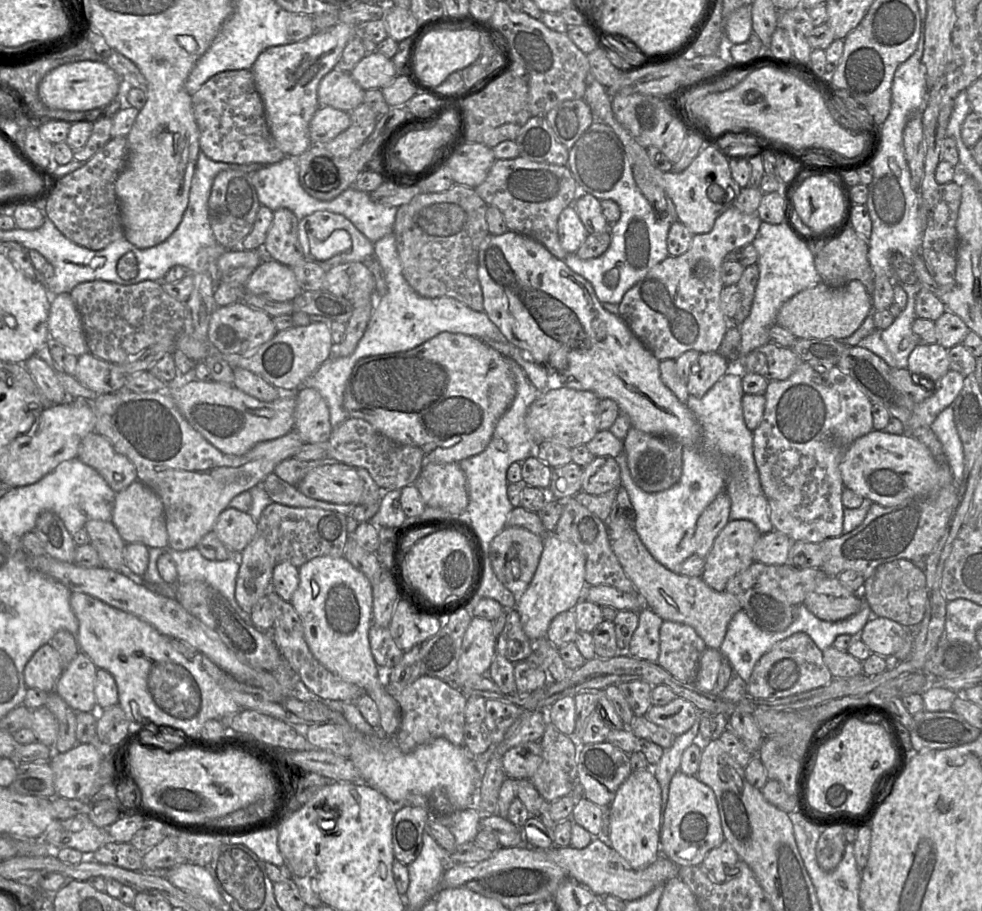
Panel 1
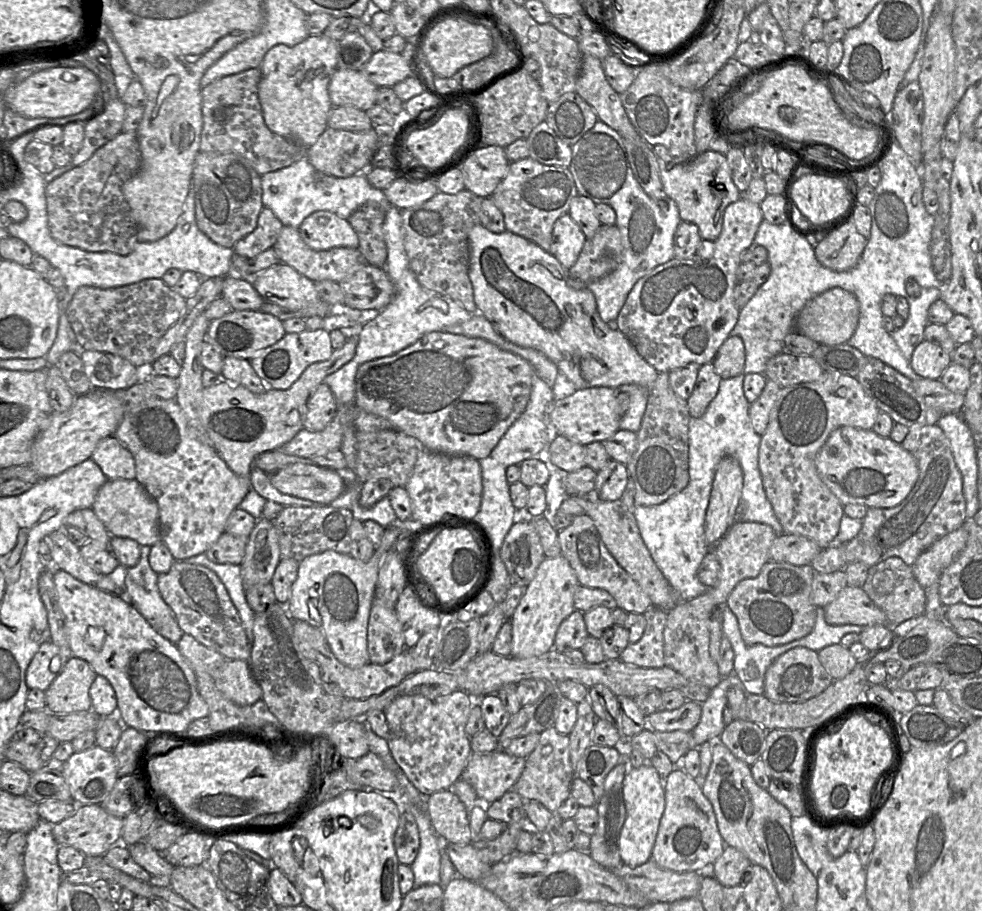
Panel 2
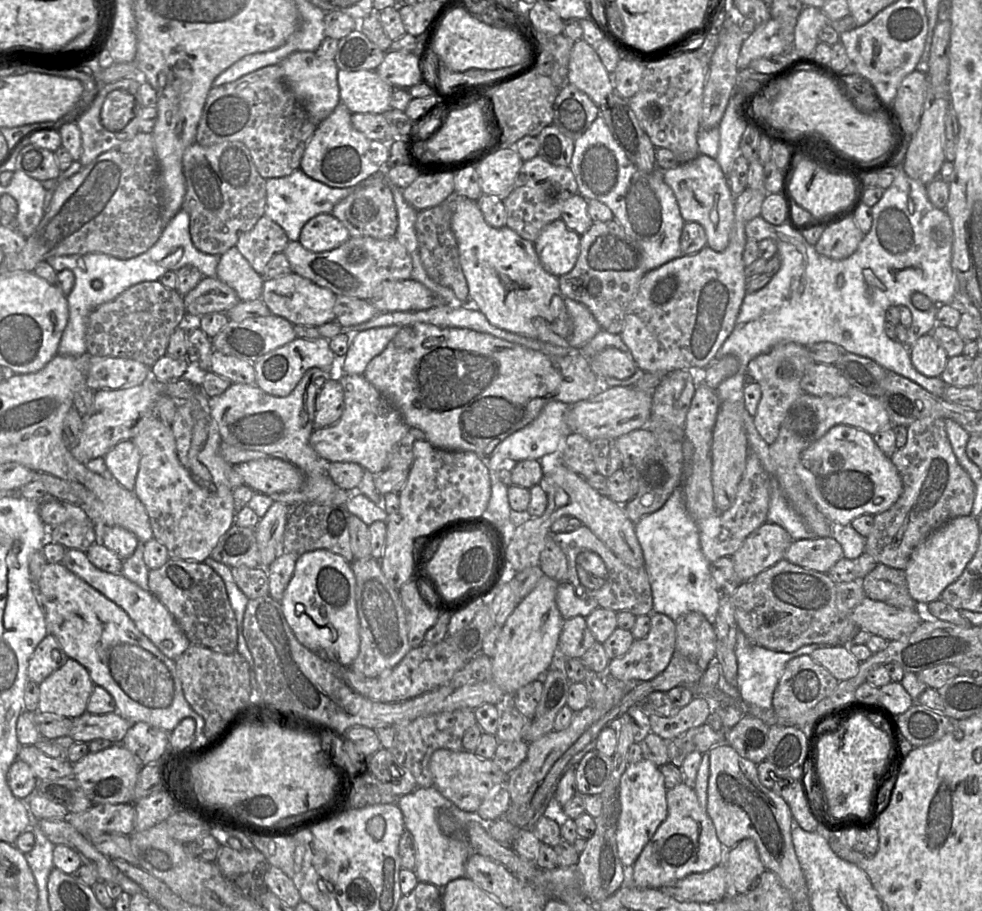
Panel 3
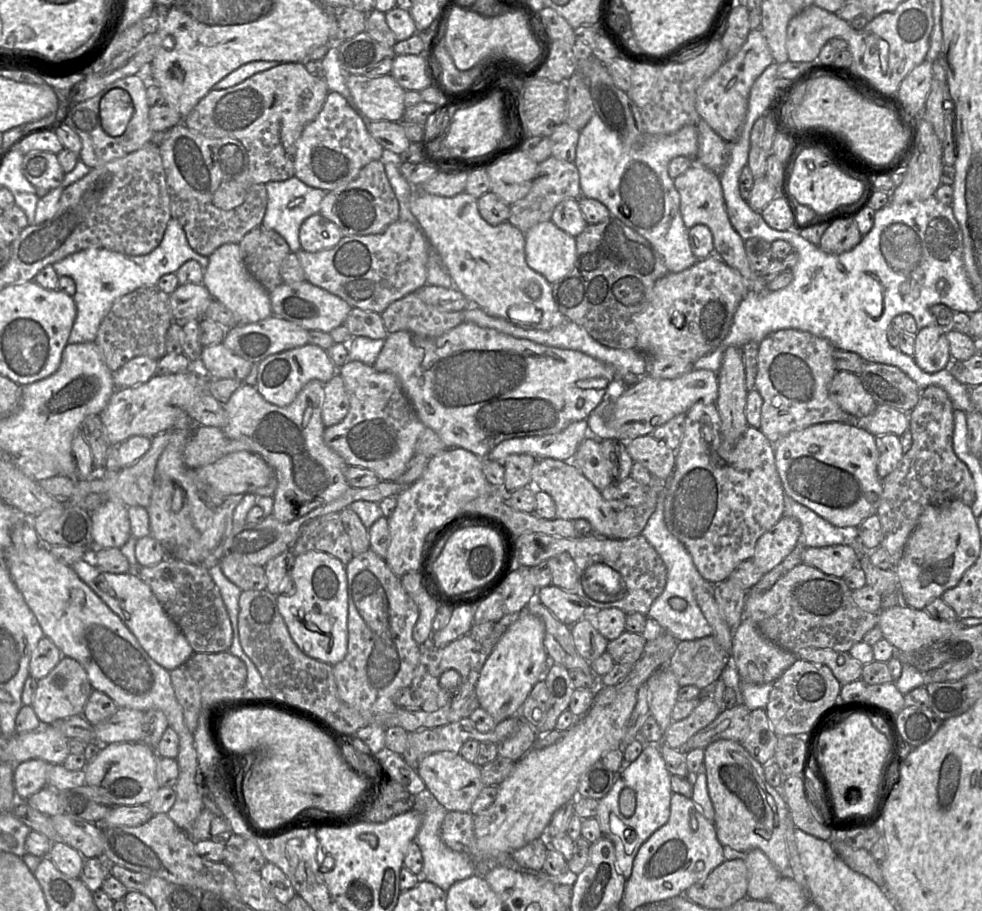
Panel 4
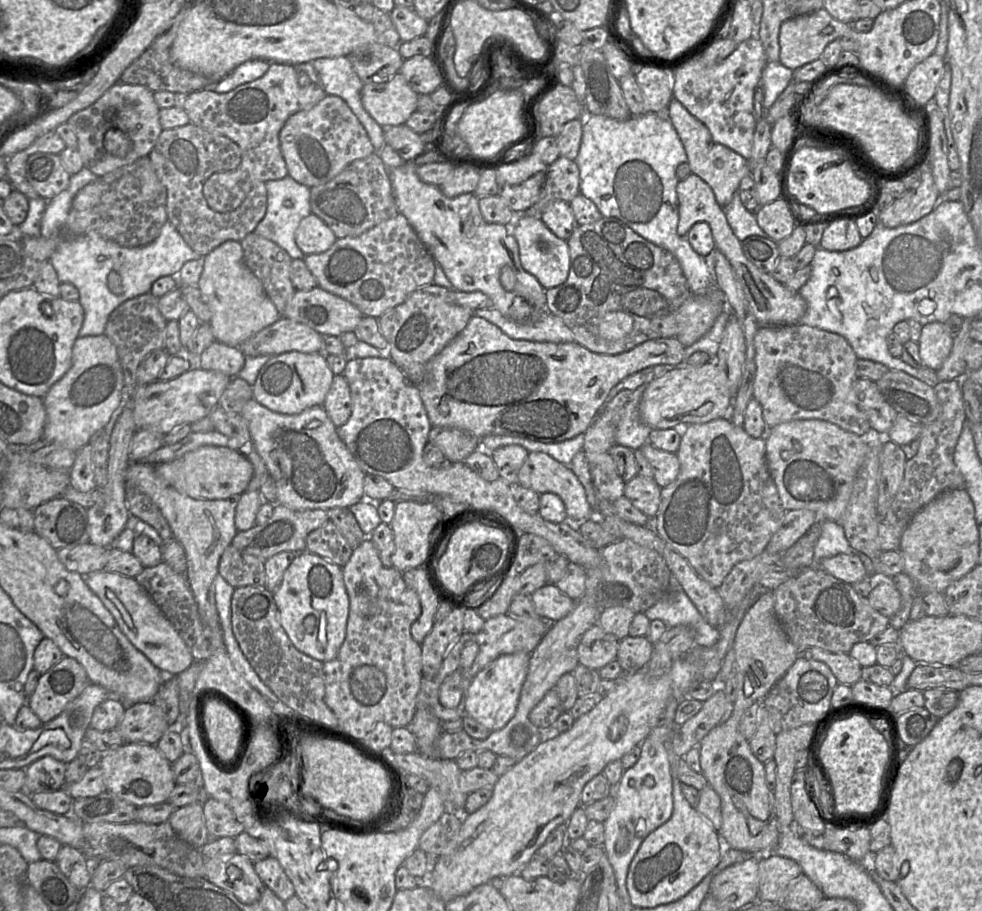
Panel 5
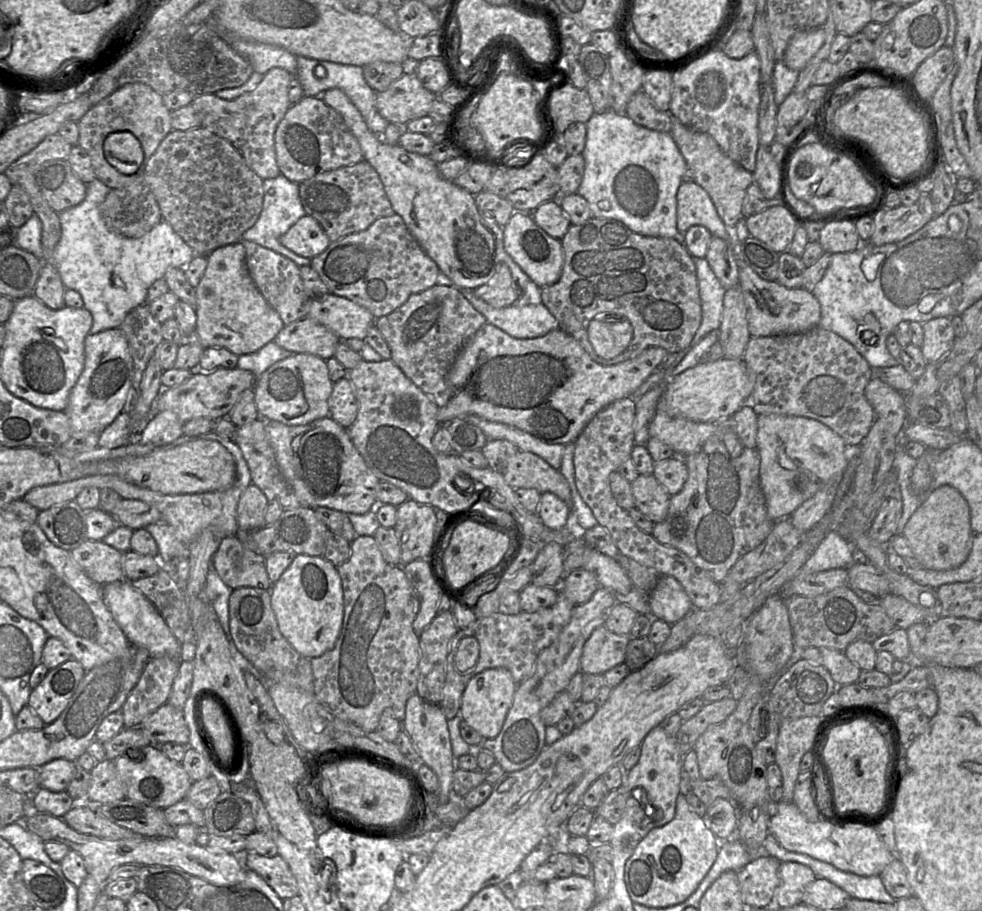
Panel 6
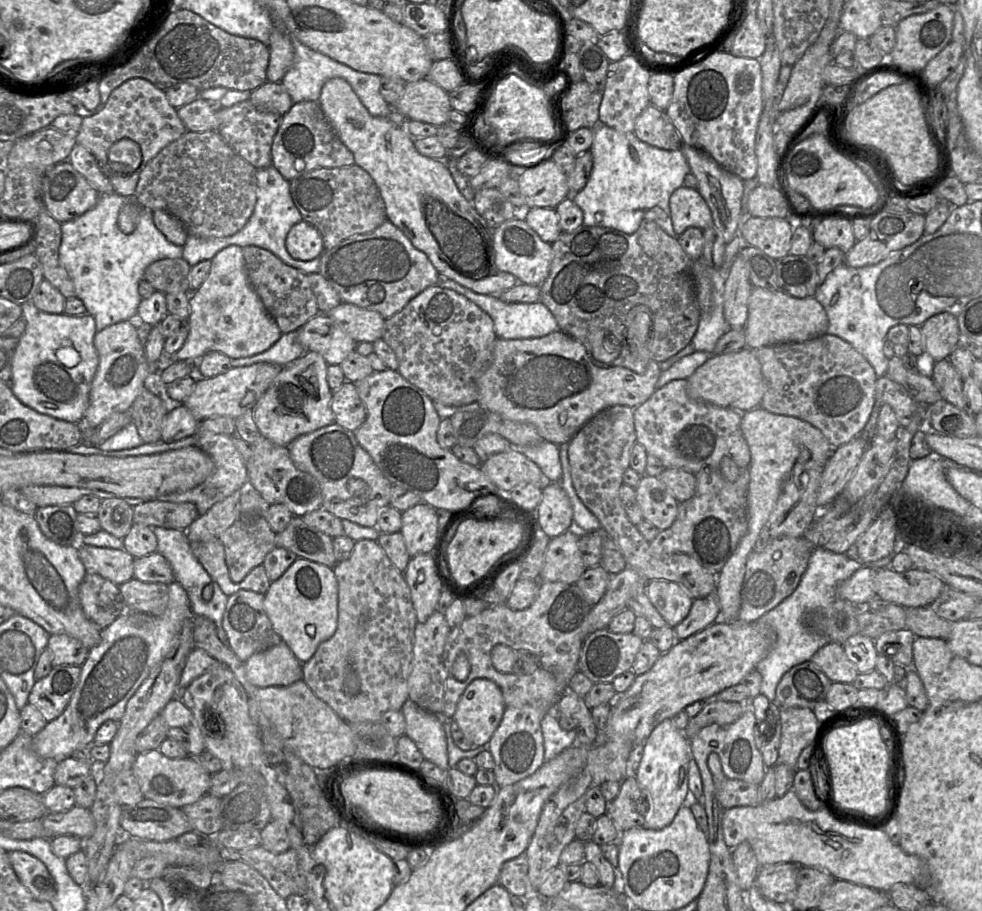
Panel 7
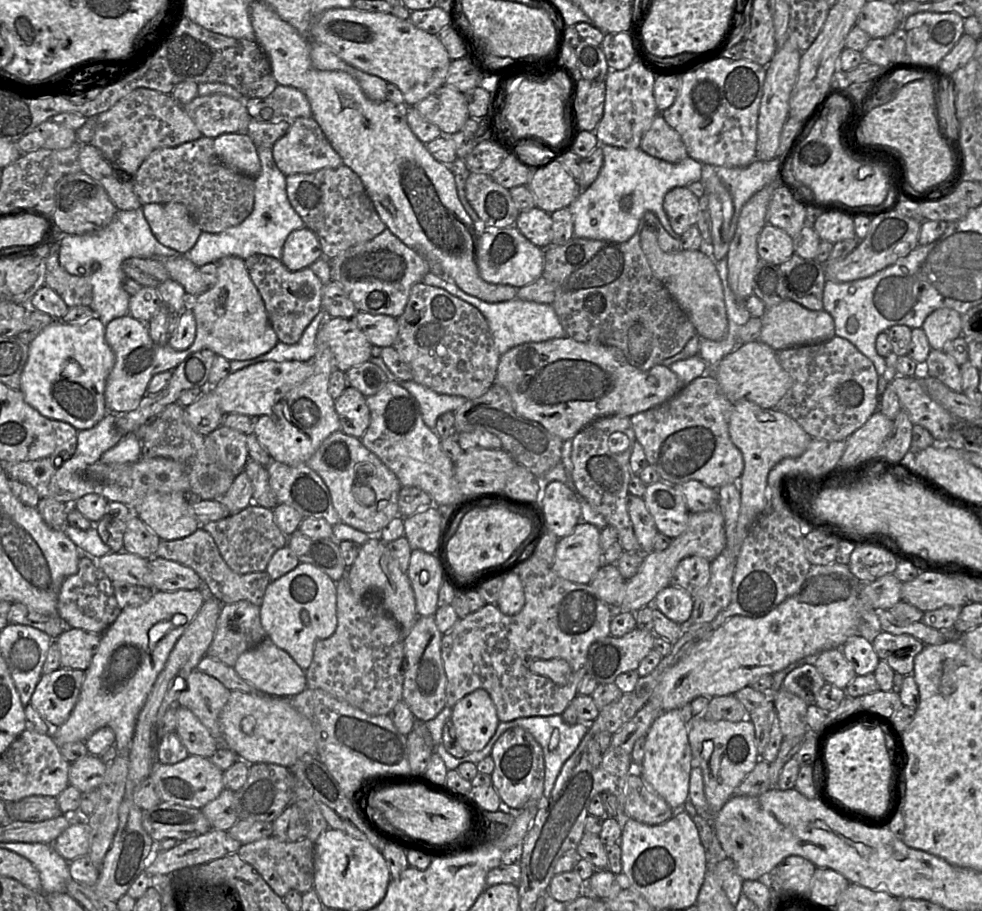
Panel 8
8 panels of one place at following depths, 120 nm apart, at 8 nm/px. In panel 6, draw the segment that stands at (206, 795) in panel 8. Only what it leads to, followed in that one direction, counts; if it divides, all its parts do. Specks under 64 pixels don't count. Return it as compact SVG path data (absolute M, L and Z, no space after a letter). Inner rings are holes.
M160 745L132 748L113 760L118 777L126 789L126 798L164 809L186 798L192 781L181 762L168 758Z

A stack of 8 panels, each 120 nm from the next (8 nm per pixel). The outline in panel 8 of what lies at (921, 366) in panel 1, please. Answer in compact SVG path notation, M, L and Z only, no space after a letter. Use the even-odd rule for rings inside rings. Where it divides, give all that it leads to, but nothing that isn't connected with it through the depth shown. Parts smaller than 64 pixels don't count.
M939 308L927 316L921 328L931 349L945 350L948 343L962 335L961 314L951 308Z

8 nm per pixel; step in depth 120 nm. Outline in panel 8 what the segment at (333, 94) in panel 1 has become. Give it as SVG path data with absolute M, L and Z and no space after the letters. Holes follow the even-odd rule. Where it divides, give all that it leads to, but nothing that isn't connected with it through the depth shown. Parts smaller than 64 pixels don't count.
M447 85L438 88L414 108L424 119L436 125L442 135L461 131L470 118L465 95Z

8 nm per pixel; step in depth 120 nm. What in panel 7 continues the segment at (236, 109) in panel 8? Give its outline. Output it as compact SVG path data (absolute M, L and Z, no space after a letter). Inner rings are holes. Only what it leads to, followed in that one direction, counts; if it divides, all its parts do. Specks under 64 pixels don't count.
M198 97L194 101L177 109L177 114L187 131L206 132L215 130L218 132L217 109L219 103L211 103Z

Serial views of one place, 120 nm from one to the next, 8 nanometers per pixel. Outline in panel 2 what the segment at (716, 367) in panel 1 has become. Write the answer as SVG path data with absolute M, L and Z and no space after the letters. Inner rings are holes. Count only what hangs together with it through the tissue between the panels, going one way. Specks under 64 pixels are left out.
M713 362L699 367L693 392L687 400L691 417L699 418L704 415L718 393L721 380L722 378L715 372Z

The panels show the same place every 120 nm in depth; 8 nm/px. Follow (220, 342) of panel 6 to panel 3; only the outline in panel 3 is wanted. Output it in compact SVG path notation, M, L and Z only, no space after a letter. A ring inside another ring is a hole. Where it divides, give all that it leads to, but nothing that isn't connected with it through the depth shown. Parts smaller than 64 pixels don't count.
M236 246L220 255L216 277L233 288L241 301L262 297L264 278L255 272Z

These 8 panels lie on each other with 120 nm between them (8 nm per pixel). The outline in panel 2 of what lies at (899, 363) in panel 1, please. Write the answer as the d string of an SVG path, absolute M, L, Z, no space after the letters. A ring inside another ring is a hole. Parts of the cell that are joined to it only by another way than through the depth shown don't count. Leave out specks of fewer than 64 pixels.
M921 288L921 294L917 298L910 297L906 292L908 318L901 328L895 329L890 335L909 362L916 346L924 340L924 329L929 323L928 309L940 299L940 292L940 288Z

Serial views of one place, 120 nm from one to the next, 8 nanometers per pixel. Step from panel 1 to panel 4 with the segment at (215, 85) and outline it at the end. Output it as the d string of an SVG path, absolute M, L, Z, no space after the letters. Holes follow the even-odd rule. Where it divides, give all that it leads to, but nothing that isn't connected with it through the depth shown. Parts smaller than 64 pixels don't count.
M280 63L256 73L243 82L226 89L210 90L183 119L183 123L210 138L235 138L245 147L249 161L250 185L285 181L294 176L296 142L304 128L320 113L329 93L324 78L307 72L303 63Z

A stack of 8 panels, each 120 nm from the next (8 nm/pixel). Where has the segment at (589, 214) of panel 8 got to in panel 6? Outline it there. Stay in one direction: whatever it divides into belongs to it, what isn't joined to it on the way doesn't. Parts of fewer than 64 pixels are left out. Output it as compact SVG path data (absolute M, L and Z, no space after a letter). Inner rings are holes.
M612 110L595 113L586 123L586 129L585 148L581 153L585 171L577 193L587 200L594 218L619 220L640 235L674 238L684 244L684 233L677 229L676 195L688 167L671 133L642 127L627 115Z

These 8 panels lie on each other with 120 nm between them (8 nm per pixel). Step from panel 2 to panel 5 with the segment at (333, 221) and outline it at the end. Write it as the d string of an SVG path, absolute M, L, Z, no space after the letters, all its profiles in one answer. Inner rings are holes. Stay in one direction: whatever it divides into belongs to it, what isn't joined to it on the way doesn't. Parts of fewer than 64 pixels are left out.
M309 214L300 221L294 238L305 256L323 253L337 240L328 225L315 214Z

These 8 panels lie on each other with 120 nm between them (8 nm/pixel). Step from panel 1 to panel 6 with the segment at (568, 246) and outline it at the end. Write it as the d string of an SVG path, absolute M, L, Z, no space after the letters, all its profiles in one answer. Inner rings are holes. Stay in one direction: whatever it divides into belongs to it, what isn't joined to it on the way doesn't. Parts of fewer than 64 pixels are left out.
M515 211L503 227L503 241L505 251L537 286L550 286L559 280L564 263L561 240L551 237L540 228L531 213Z

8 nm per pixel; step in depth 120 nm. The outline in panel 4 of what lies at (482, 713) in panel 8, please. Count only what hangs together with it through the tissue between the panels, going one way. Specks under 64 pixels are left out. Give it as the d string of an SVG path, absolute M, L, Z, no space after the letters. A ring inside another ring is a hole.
M524 610L506 629L486 660L475 686L479 707L497 723L516 715L533 687L544 680L550 658L544 647L545 627L542 620Z

